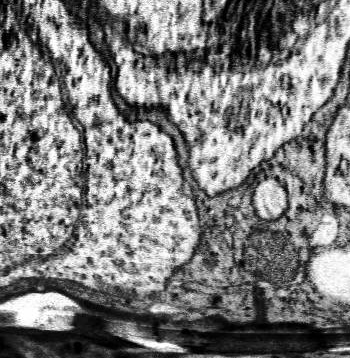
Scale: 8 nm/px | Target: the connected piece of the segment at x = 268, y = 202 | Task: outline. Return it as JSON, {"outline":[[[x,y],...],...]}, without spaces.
{"outline":[[[276,177],[262,179],[254,189],[252,205],[262,221],[276,221],[288,209],[286,187]]]}

